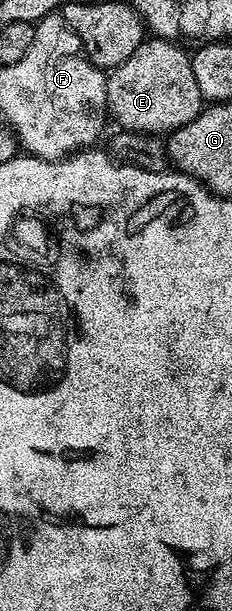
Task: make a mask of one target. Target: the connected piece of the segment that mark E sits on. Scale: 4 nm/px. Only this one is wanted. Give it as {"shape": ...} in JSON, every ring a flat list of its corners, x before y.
{"shape":[[145,40,125,60,125,64,115,67,110,71,107,79,107,105,112,119,115,118,124,130,130,130,137,134,166,135,172,130,189,124,199,115,199,111,205,105,205,99,201,88,197,88,197,79,193,77,193,64,191,54,183,51,178,41,175,40]]}

